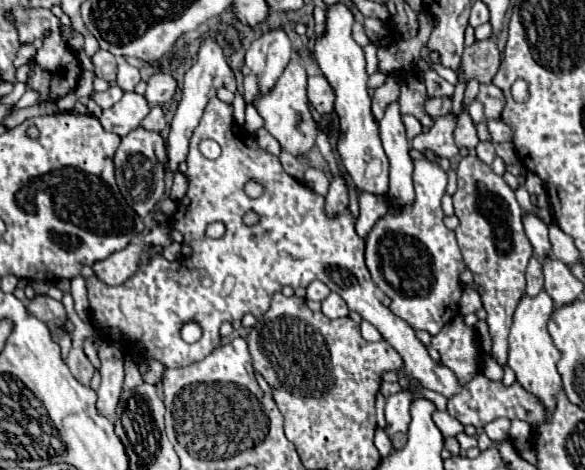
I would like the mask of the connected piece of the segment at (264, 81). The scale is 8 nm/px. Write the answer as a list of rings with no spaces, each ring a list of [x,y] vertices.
[[[269,30],[267,34],[263,34],[261,38],[255,38],[251,42],[251,46],[245,52],[245,64],[251,68],[251,74],[257,76],[261,94],[267,94],[267,90],[271,90],[271,86],[275,86],[275,82],[287,68],[289,56],[291,56],[291,42],[283,30]]]

